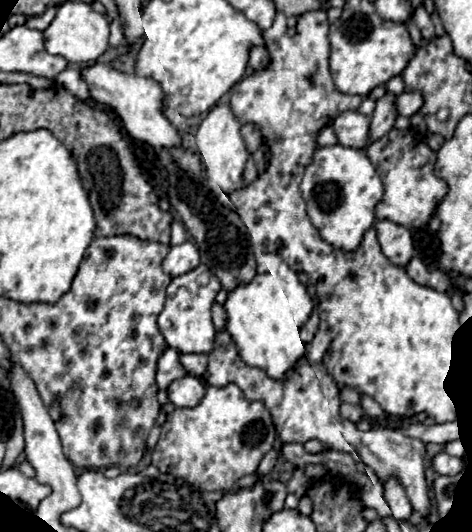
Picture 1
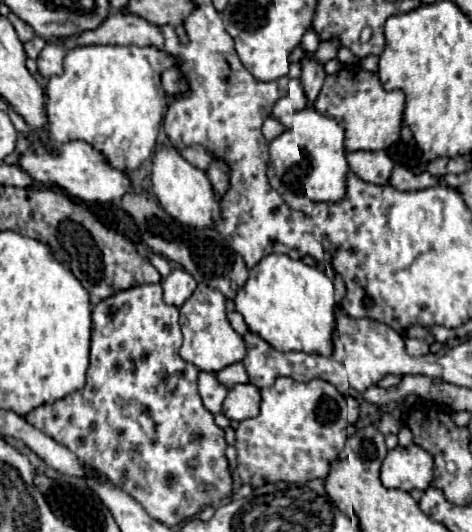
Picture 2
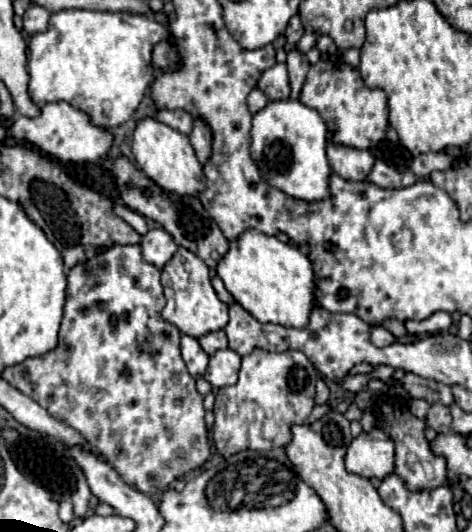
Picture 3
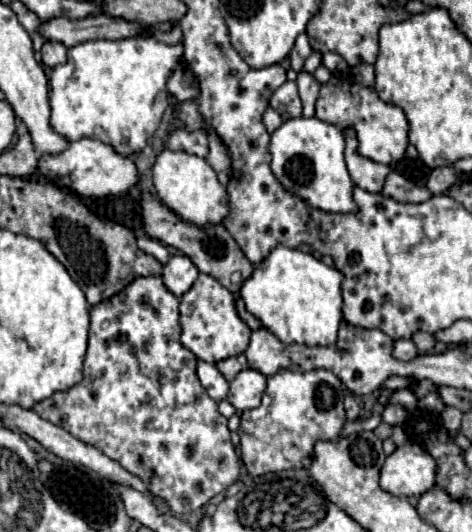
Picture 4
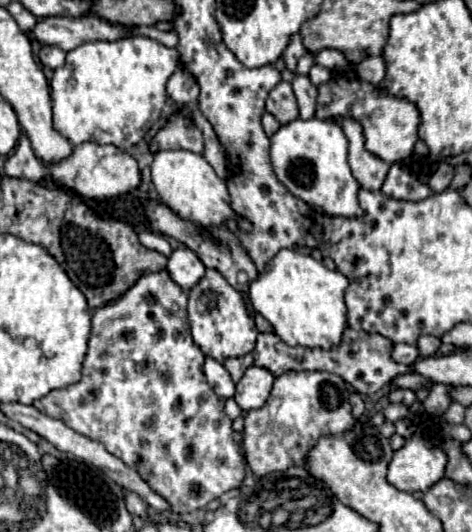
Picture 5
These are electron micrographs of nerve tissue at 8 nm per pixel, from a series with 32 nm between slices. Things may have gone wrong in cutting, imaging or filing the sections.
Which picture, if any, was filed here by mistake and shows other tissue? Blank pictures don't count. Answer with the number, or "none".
none

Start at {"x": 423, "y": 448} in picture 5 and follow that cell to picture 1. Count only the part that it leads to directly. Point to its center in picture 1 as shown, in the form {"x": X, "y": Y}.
{"x": 290, "y": 531}

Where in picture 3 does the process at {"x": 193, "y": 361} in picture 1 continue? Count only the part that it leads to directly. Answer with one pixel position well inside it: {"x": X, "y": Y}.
{"x": 215, "y": 341}

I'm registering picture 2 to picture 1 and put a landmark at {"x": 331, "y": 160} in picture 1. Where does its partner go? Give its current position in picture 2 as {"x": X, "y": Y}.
{"x": 284, "y": 146}

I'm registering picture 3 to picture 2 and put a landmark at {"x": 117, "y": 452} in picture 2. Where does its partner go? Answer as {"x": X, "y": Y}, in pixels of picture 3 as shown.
{"x": 91, "y": 411}

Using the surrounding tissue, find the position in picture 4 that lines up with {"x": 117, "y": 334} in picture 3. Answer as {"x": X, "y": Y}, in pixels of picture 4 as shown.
{"x": 138, "y": 365}

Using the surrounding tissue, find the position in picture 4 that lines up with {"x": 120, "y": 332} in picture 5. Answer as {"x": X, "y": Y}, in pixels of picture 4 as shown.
{"x": 116, "y": 334}

